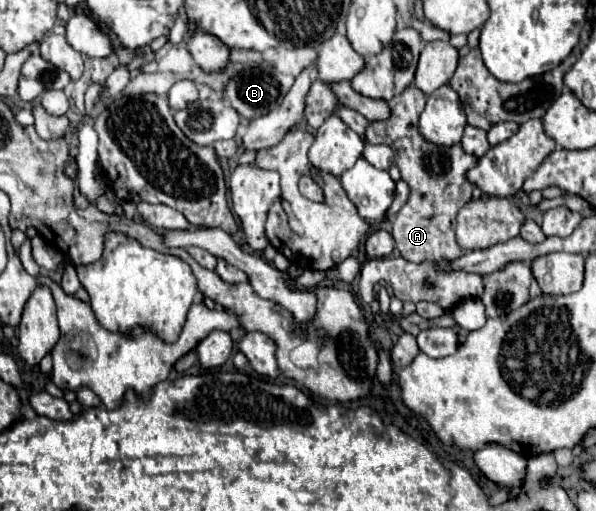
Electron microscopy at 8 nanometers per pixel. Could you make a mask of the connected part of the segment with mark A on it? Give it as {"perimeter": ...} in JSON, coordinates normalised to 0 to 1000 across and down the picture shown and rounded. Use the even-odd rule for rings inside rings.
{"perimeter":[[[688,164],[674,184],[661,188],[654,207],[654,231],[621,239],[611,262],[611,274],[621,282],[651,282],[664,301],[664,325],[671,329],[674,352],[688,364],[688,387],[674,411],[658,431],[658,462],[674,505],[685,513],[728,513],[735,505],[762,509],[775,501],[775,485],[762,466],[762,434],[768,411],[789,391],[792,360],[782,348],[782,337],[799,325],[802,309],[782,301],[772,282],[755,290],[715,278],[701,258],[701,227],[711,215],[715,188],[695,164]],[[755,360],[772,364],[772,387],[752,391],[745,380]]]}

